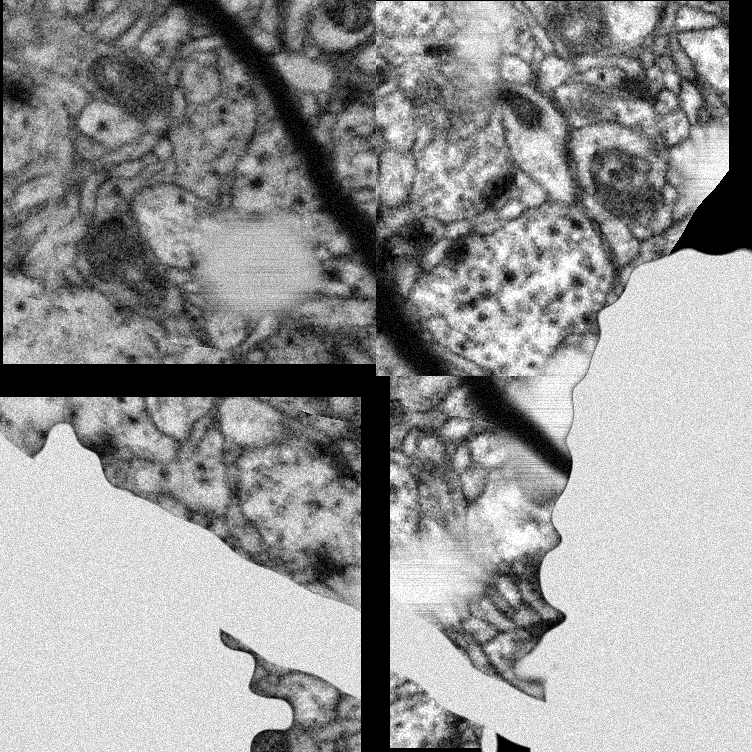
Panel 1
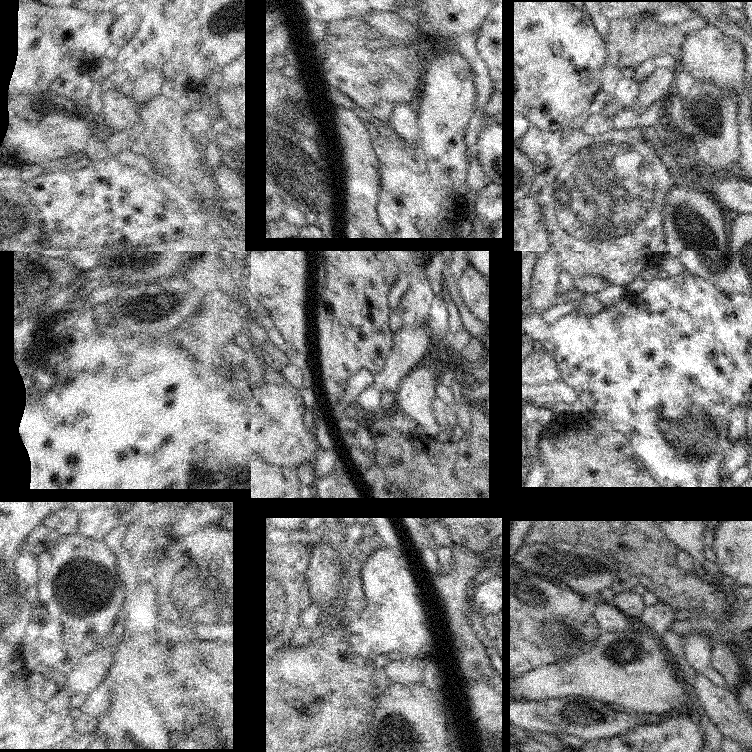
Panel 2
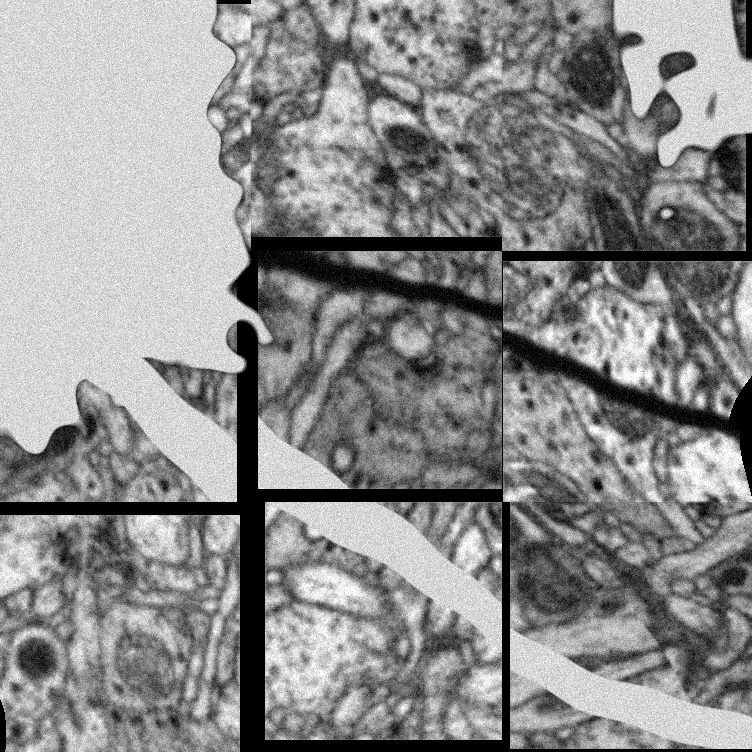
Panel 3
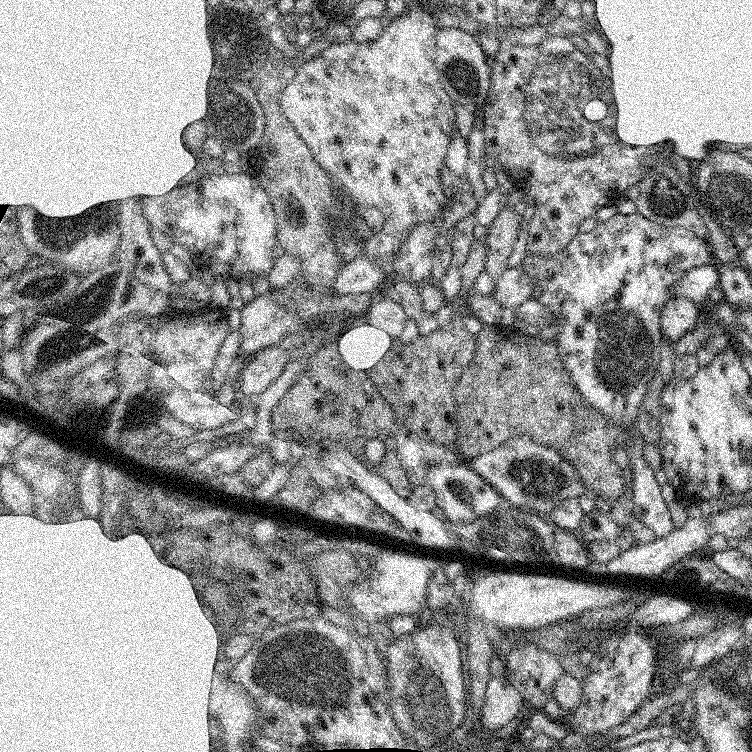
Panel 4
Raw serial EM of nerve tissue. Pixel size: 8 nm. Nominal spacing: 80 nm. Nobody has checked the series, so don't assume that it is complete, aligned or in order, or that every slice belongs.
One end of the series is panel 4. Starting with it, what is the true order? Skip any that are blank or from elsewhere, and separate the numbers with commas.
4, 3, 2, 1

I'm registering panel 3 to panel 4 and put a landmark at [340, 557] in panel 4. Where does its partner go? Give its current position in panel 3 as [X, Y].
[279, 727]

